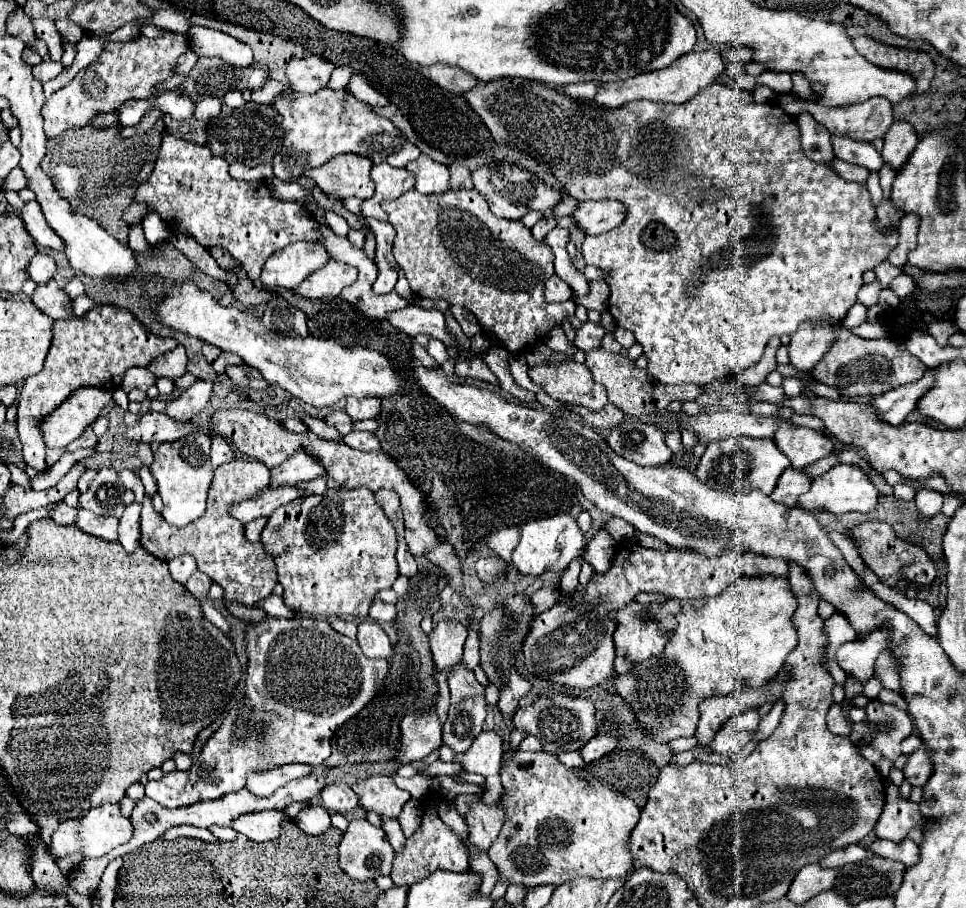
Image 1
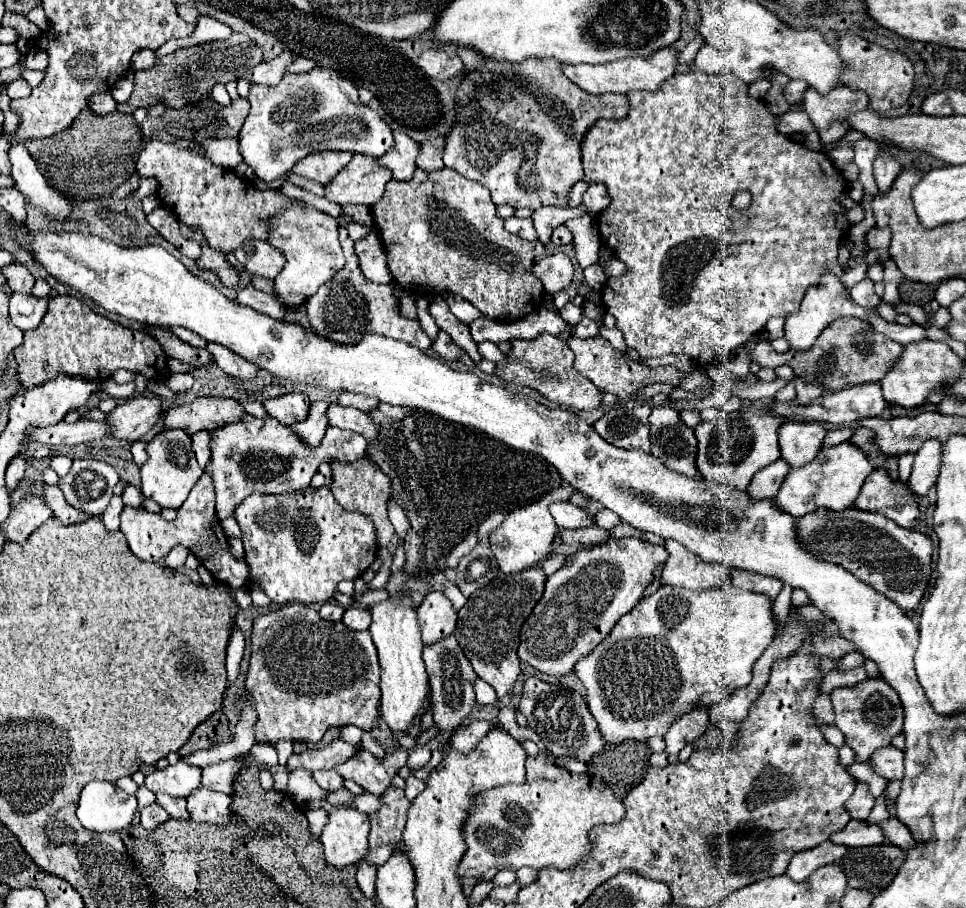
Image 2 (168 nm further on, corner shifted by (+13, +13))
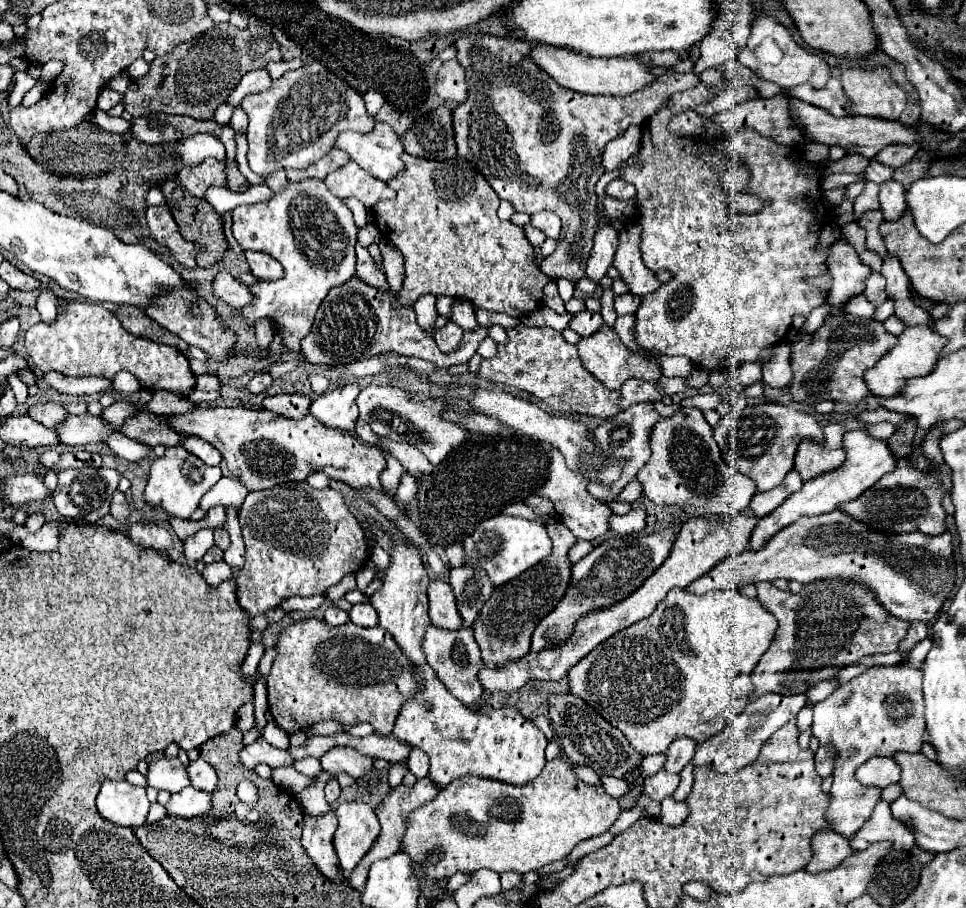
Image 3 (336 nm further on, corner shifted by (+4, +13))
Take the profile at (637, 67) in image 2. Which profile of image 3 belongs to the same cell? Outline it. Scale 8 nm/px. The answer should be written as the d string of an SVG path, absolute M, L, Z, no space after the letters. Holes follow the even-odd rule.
M535 44L529 52L529 58L545 70L561 88L583 94L609 94L609 96L627 96L653 82L655 76L649 74L649 66L637 62L637 58L593 58L581 56L571 48L553 48L547 44Z

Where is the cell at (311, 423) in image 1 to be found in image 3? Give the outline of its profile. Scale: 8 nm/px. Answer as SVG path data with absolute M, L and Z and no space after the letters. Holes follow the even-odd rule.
M277 394L277 396L265 396L261 406L265 410L271 410L275 414L287 416L287 418L303 418L309 412L311 400L301 394Z

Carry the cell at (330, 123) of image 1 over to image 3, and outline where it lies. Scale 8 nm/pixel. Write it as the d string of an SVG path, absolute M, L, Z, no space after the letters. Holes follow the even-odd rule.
M317 62L287 72L267 92L247 96L239 106L249 116L249 168L261 176L279 168L307 168L335 148L339 132L371 132L375 126L375 118L367 116L363 96Z

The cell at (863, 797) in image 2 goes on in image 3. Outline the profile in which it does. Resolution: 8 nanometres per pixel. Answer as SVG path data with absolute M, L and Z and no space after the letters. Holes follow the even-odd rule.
M875 666L853 678L849 684L837 688L825 700L813 706L813 736L819 738L821 746L833 746L837 760L833 768L833 786L829 792L829 824L833 830L851 838L873 814L880 800L881 790L877 787L861 786L855 779L855 770L875 756L893 756L895 752L919 752L925 742L925 718L923 718L923 696L921 696L921 670L911 666Z

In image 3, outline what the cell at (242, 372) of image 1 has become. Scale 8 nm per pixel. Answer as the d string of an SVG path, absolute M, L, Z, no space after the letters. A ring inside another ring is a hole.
M119 306L119 308L115 310L115 316L119 318L119 322L123 324L123 328L125 328L129 334L139 336L139 338L153 340L153 342L157 342L157 344L173 346L173 348L177 348L179 352L185 354L187 344L185 344L179 336L167 332L167 330L161 328L157 322L153 322L151 318L147 318L145 312L141 312L141 308Z

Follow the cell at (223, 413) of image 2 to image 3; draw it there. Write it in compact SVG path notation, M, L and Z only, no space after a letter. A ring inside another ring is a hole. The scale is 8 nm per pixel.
M141 412L137 416L127 418L125 424L121 426L121 434L147 446L157 446L157 444L179 446L179 442L187 438L187 436L179 436L177 432L173 432L167 420L153 412Z

